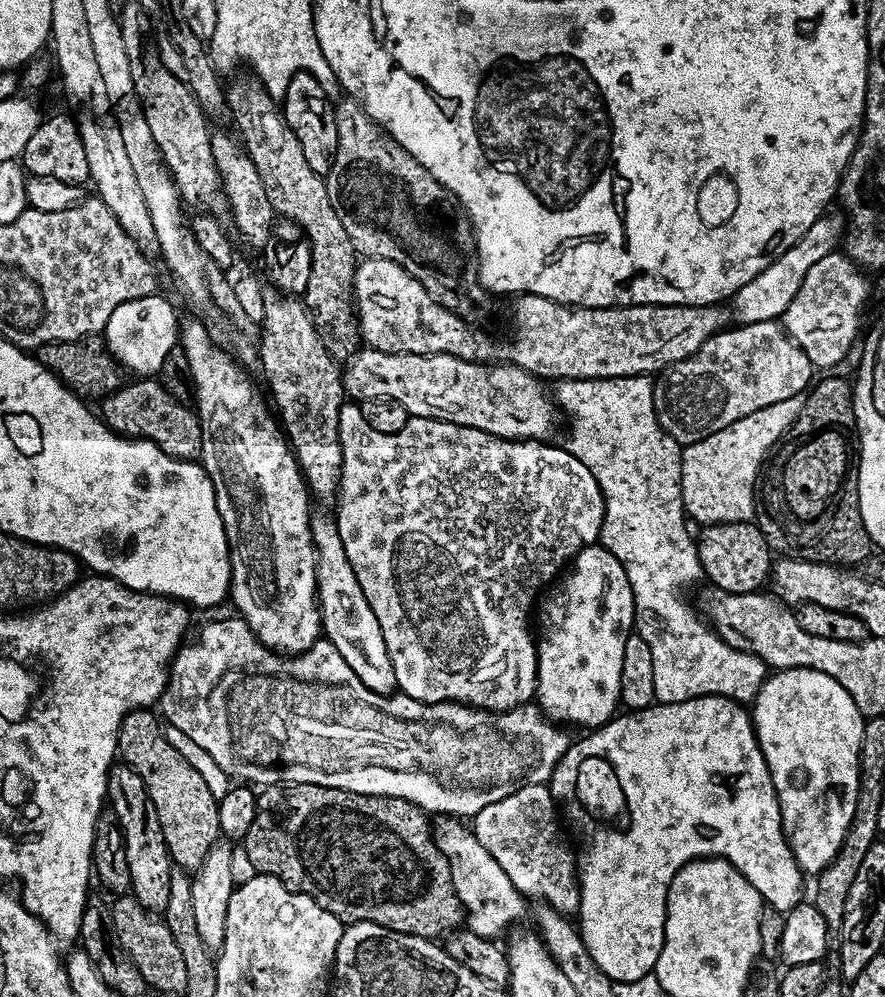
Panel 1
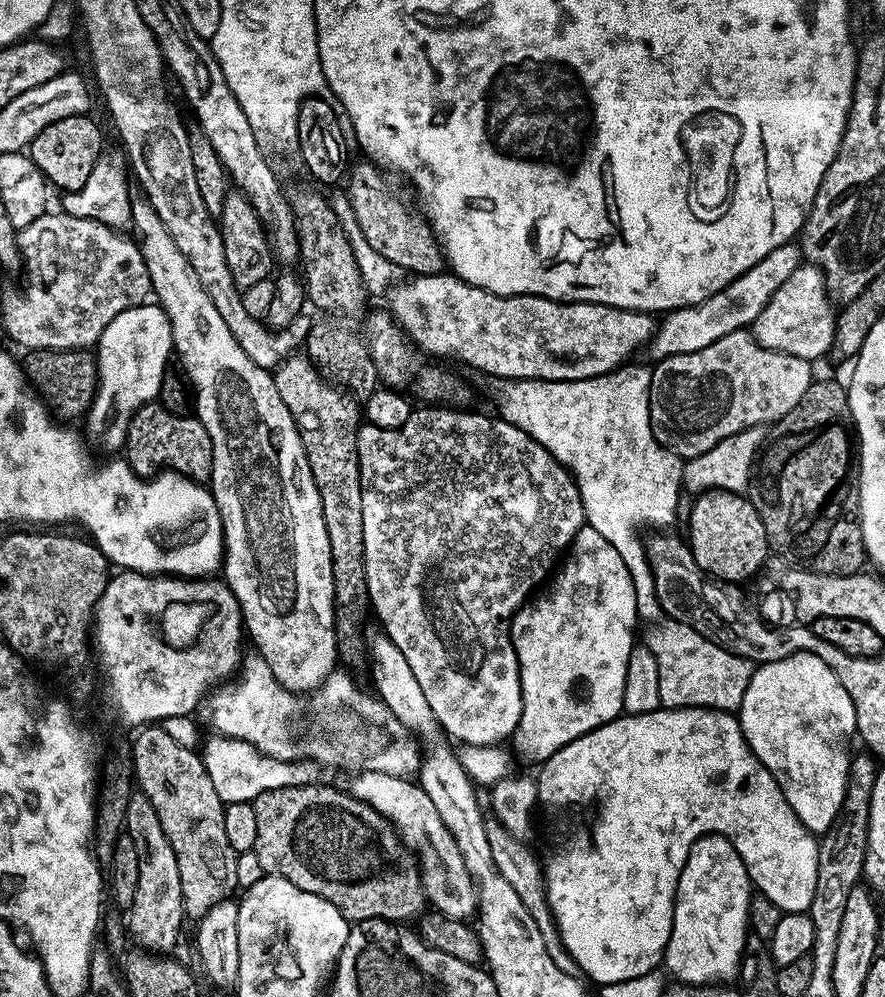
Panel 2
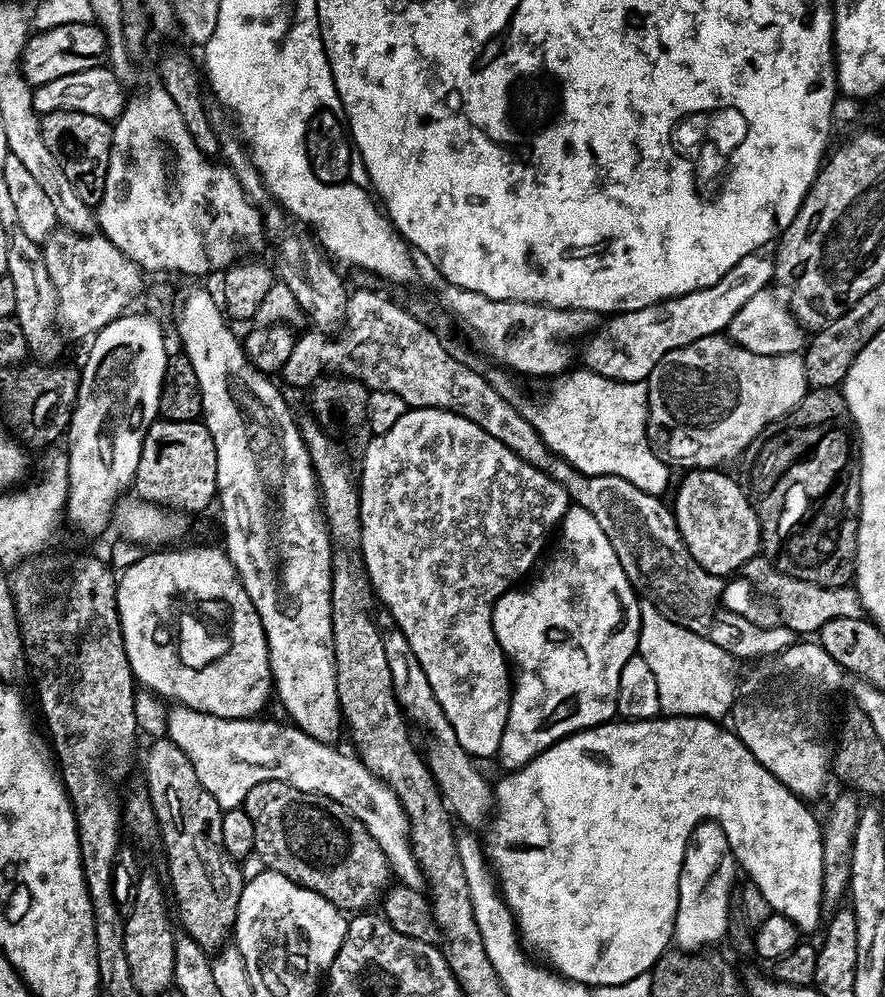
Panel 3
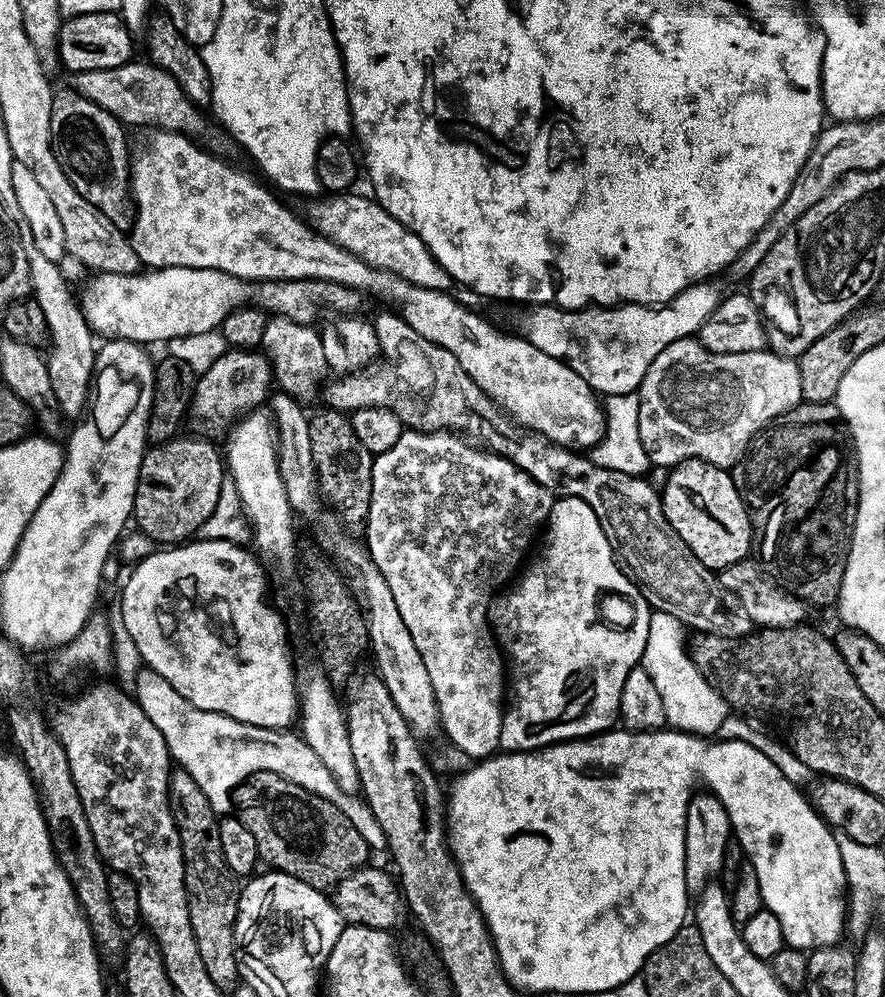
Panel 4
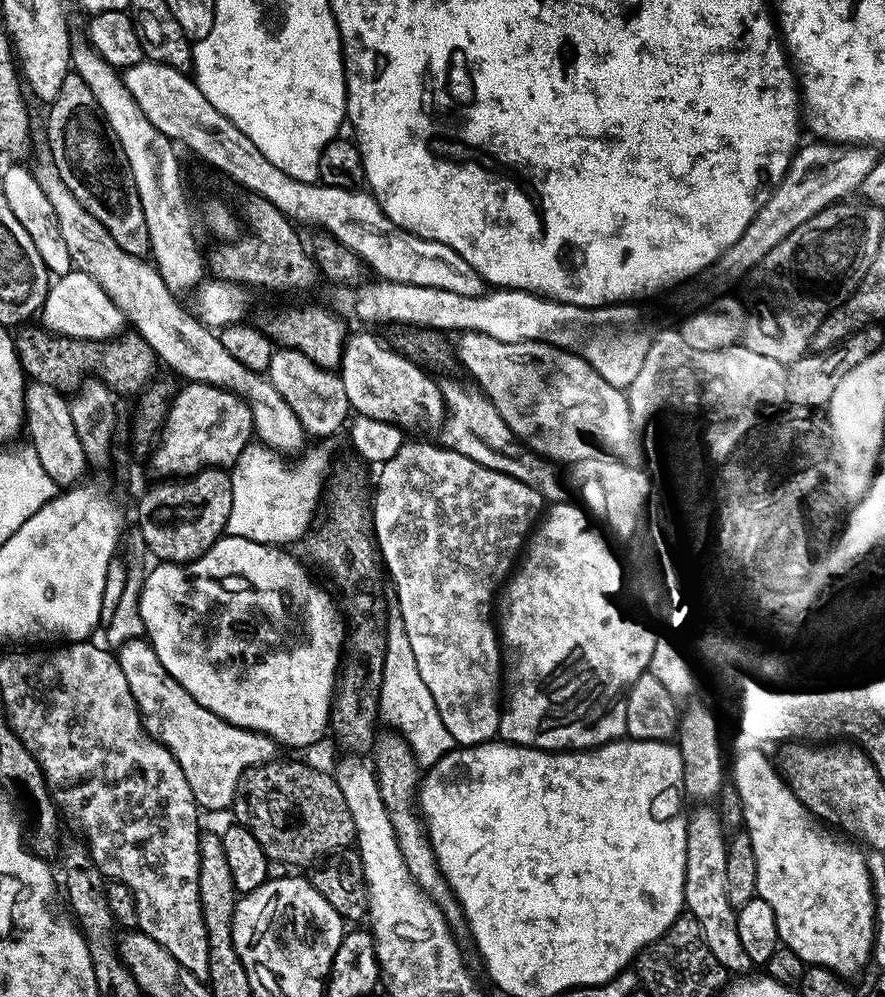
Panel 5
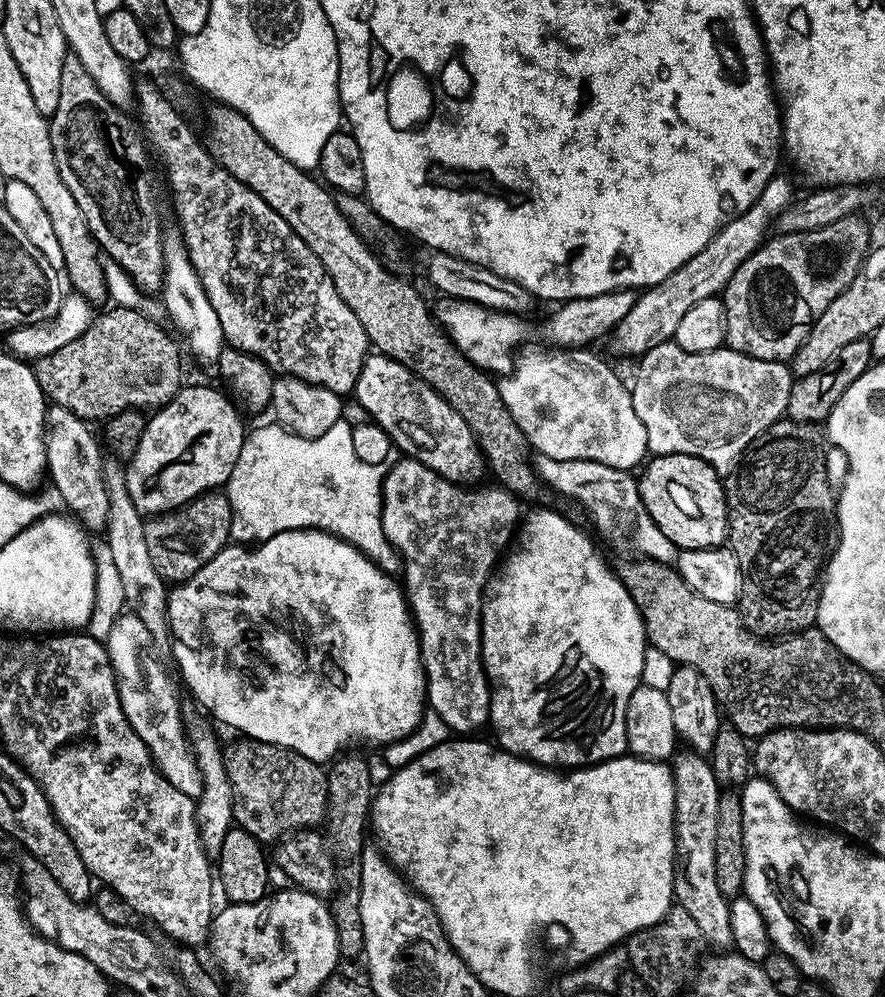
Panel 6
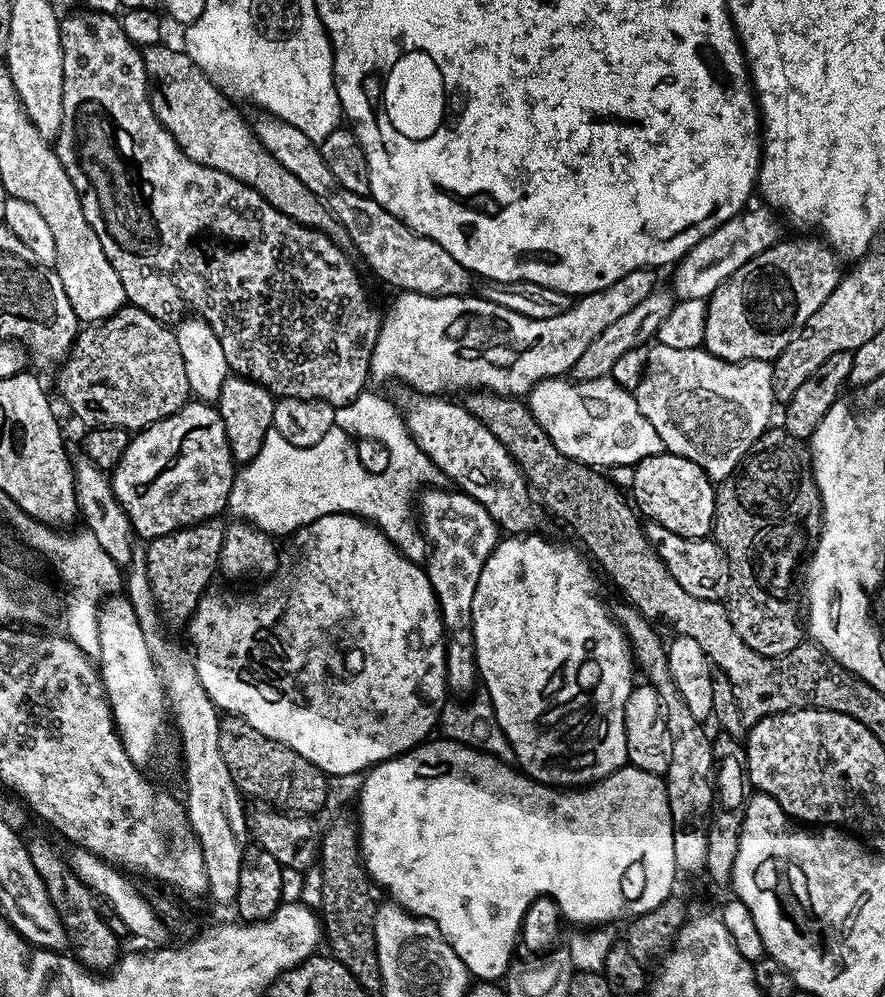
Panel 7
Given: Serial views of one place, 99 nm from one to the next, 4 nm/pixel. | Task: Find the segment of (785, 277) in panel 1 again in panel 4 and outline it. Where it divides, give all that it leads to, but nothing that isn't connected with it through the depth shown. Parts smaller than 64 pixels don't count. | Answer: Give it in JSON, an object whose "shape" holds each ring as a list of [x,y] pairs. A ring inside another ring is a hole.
{"shape":[[[697,282],[682,290],[667,306],[651,304],[621,304],[619,306],[589,306],[586,308],[558,308],[555,304],[538,304],[523,309],[524,313],[516,320],[515,331],[523,339],[530,341],[538,350],[550,354],[568,364],[601,397],[630,394],[639,389],[650,362],[670,346],[670,342],[695,337],[700,328],[714,314],[722,299],[722,292],[712,282]]]}

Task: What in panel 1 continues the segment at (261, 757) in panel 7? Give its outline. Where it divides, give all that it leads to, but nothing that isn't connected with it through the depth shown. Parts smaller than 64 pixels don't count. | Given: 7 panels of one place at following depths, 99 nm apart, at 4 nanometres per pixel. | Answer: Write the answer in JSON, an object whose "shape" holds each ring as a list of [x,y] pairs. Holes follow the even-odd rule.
{"shape":[[[274,784],[265,787],[257,795],[254,822],[250,825],[248,833],[244,835],[242,847],[250,856],[250,861],[256,867],[257,873],[265,876],[277,876],[292,891],[301,892],[310,898],[314,898],[314,902],[318,902],[318,906],[322,906],[322,910],[330,910],[330,914],[337,916],[341,922],[348,924],[374,922],[378,926],[389,928],[395,932],[410,934],[411,936],[423,936],[425,940],[436,940],[461,927],[460,899],[452,885],[450,868],[446,858],[436,845],[433,825],[424,809],[408,800],[403,800],[397,796],[367,796],[357,792],[347,792],[341,788],[327,788],[317,784]]]}

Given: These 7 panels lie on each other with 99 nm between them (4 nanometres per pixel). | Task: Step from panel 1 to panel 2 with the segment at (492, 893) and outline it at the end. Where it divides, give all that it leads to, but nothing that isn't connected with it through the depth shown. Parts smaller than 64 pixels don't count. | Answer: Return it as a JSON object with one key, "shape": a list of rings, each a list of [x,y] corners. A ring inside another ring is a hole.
{"shape":[[[357,772],[346,785],[348,795],[366,802],[385,820],[389,820],[405,846],[411,850],[425,877],[424,894],[427,903],[435,911],[455,920],[468,920],[477,911],[476,883],[472,881],[470,870],[466,870],[466,862],[462,862],[462,850],[458,850],[458,842],[450,834],[446,822],[442,822],[438,810],[434,810],[434,802],[430,802],[430,794],[421,788],[419,783],[403,776],[382,774],[381,772]]]}

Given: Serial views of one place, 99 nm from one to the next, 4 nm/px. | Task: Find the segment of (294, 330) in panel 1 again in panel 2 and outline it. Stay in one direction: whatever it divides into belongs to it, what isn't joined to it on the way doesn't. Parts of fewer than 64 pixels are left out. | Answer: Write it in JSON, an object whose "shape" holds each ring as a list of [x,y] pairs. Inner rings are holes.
{"shape":[[[292,354],[289,355],[287,359],[281,361],[279,365],[274,369],[274,375],[276,378],[276,385],[278,386],[278,395],[282,397],[282,402],[286,402],[286,410],[290,410],[290,418],[294,418],[294,426],[298,430],[298,434],[302,438],[302,446],[306,450],[306,462],[310,462],[310,474],[314,474],[314,486],[318,486],[318,498],[322,498],[322,518],[326,518],[326,534],[330,534],[330,554],[332,555],[332,573],[334,574],[334,594],[336,595],[336,638],[338,641],[338,656],[341,661],[344,660],[348,664],[360,664],[363,662],[365,663],[366,660],[366,648],[360,645],[360,623],[364,620],[364,608],[366,612],[366,605],[368,604],[368,587],[366,586],[366,572],[364,570],[364,547],[362,546],[362,492],[360,486],[360,467],[358,466],[358,450],[356,449],[356,433],[362,423],[362,412],[361,409],[358,407],[357,401],[353,399],[349,393],[345,392],[343,388],[329,382],[325,377],[320,375],[320,371],[316,369],[316,365],[312,363],[311,360],[308,359],[307,355],[304,354]]]}

